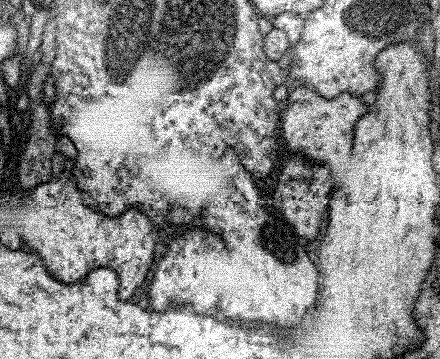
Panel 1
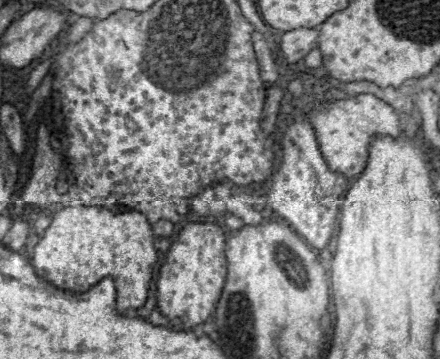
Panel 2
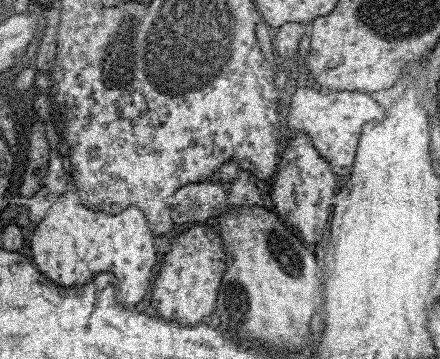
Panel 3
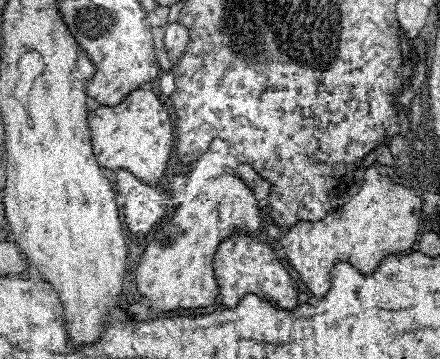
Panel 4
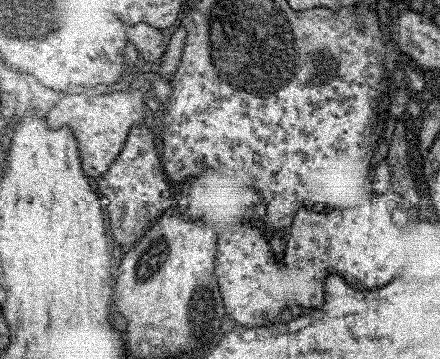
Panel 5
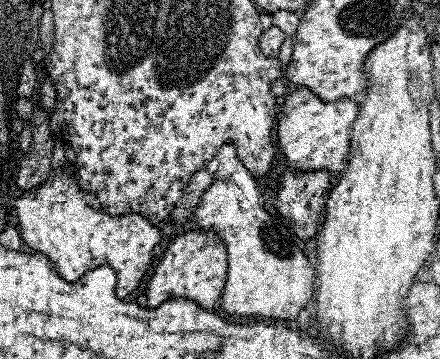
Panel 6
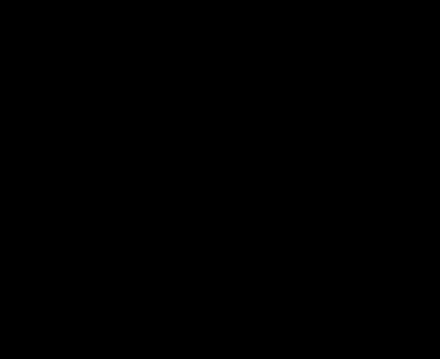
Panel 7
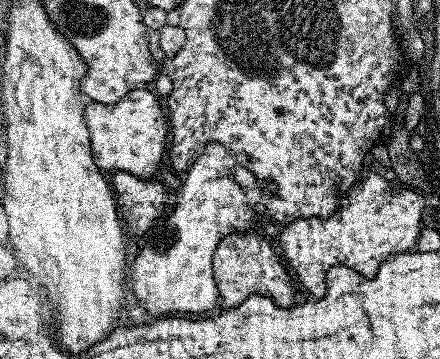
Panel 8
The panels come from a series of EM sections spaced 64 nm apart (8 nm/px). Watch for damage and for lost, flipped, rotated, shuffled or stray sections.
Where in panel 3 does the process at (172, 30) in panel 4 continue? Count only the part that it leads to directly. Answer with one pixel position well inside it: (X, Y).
(285, 43)

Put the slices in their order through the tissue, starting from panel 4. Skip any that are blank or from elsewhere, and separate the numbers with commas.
4, 8, 6, 1, 3, 5, 2

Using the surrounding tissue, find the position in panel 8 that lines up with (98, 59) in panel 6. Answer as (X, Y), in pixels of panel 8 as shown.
(341, 59)

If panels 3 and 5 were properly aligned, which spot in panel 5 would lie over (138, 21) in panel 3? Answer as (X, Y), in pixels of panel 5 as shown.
(301, 21)

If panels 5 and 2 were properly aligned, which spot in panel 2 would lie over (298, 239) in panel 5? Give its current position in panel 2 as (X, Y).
(141, 239)

